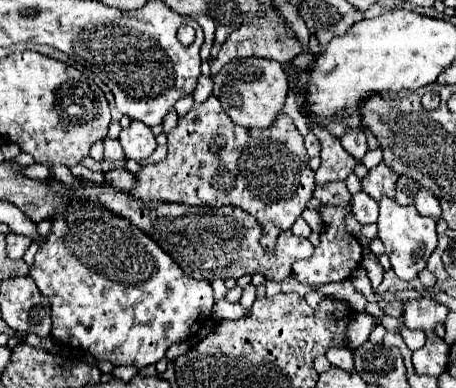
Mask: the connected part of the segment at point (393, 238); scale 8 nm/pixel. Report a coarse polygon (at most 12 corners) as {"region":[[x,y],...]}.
{"region":[[379,203],[379,239],[411,281],[437,247],[435,219]]}

